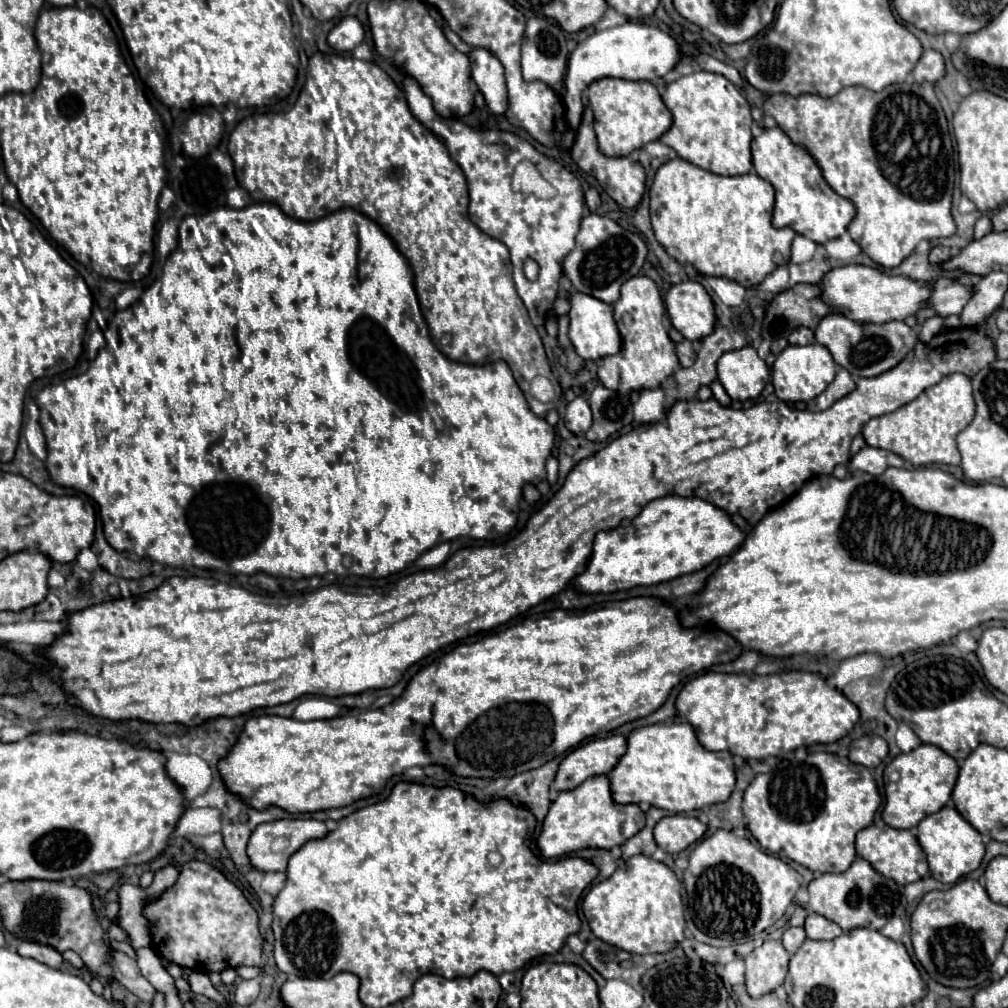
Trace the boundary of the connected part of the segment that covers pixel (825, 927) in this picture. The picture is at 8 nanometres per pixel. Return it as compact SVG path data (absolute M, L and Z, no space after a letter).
M808 914L804 930L806 930L808 938L812 938L812 940L834 940L842 934L842 928L836 922L828 920L820 914Z

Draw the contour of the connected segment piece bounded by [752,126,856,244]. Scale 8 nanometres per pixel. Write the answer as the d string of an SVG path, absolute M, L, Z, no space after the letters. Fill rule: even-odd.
M764 128L762 134L752 140L752 164L758 176L768 180L776 190L776 206L772 218L776 228L788 226L816 244L824 244L826 240L838 238L846 232L850 220L856 214L854 204L836 194L826 184L822 170L812 154L804 146L794 144L782 128Z

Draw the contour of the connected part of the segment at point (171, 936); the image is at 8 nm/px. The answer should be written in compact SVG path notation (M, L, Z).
M188 862L182 866L182 872L172 888L168 888L158 900L146 906L146 916L150 920L152 932L152 950L178 966L188 966L196 972L222 972L236 966L260 966L262 962L262 944L264 938L258 930L258 916L248 904L244 894L228 882L216 868L206 862Z

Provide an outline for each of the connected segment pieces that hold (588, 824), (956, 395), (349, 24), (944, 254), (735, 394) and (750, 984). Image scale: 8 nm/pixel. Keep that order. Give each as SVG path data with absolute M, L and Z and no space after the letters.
M590 776L572 792L560 792L550 804L538 836L538 850L544 858L558 858L584 848L622 846L628 838L644 828L644 812L638 804L616 804L610 796L610 782L606 776Z
M964 374L944 376L938 384L926 388L918 398L900 406L898 410L872 418L862 436L868 446L890 450L916 466L930 464L960 464L956 448L956 434L962 432L974 418L974 396L970 378Z
M354 16L342 18L328 34L328 44L338 52L350 52L364 40L364 28Z
M934 246L930 250L930 264L944 262L944 258L950 258L950 256L952 256L952 250L948 246Z
M752 346L726 352L718 360L718 380L732 400L758 398L770 382L770 368Z
M766 940L746 956L746 988L752 998L774 992L786 978L790 954L780 940Z

